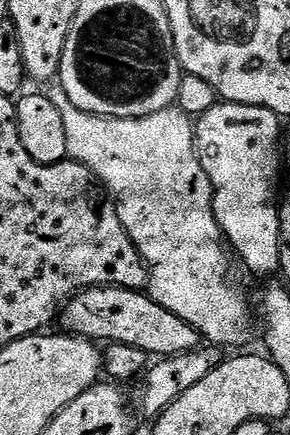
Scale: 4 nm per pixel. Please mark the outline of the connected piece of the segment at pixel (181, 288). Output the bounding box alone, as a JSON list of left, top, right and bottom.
[46,84,252,348]

